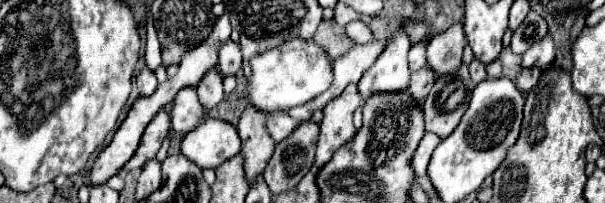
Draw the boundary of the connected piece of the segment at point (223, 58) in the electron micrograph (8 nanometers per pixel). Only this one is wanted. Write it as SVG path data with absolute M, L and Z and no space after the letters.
M227 40L221 50L219 50L219 62L217 62L217 68L223 76L229 76L229 74L235 74L237 70L241 70L241 64L243 64L243 56L241 56L241 46L239 42L233 42L233 40Z

